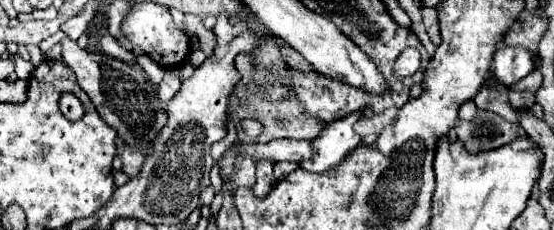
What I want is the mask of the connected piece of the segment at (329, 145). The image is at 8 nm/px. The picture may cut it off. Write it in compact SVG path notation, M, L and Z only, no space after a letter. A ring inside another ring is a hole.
M355 111L353 115L347 115L333 123L325 123L323 131L315 139L311 139L313 159L303 159L299 167L311 173L321 173L337 165L351 149L361 143L361 137L353 131L353 123L359 117L361 111Z

